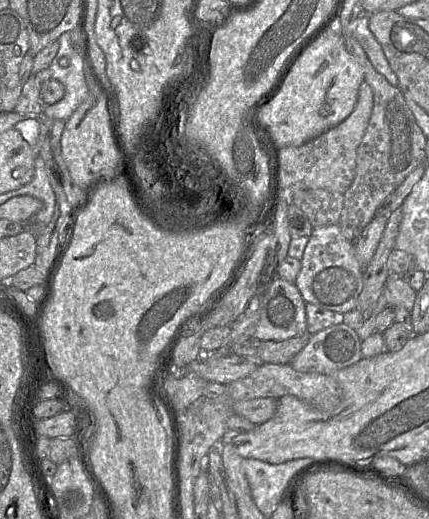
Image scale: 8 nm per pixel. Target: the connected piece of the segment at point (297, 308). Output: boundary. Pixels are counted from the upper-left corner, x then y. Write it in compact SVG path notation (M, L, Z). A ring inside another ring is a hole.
M275 276L260 291L260 316L253 338L282 341L306 333L306 302L295 283Z

